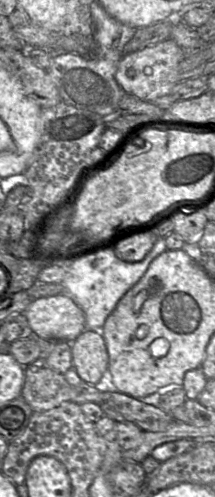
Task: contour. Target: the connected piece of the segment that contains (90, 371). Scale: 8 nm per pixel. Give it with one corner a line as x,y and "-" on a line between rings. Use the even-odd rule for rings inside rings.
85,329
71,342
72,364
79,377
91,385
104,385
108,379
109,355
104,337

